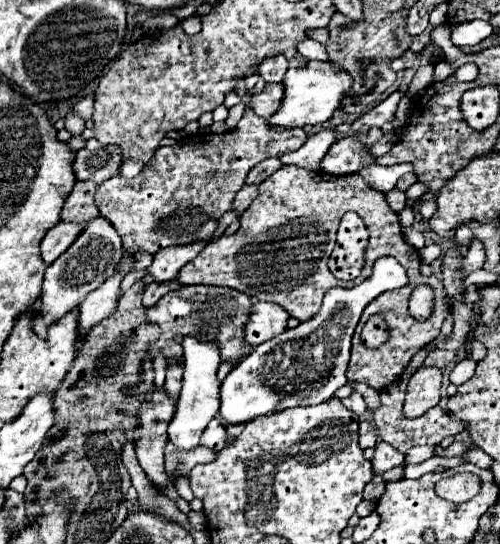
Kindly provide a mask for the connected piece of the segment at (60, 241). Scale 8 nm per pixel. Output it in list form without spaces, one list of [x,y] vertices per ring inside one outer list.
[[[61,221],[53,229],[49,229],[45,239],[41,241],[43,261],[49,265],[59,255],[63,255],[73,245],[73,241],[81,235],[83,229],[85,229],[85,223],[65,223],[65,221]]]

